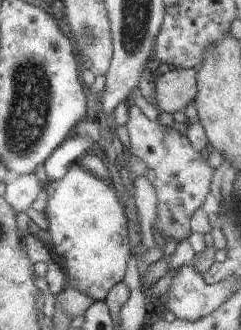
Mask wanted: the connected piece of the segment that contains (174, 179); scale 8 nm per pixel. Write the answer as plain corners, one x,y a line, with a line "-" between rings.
129,104
128,117
126,128
130,136
130,144
132,145
130,152
146,164
146,174
144,174
144,177
151,182
156,192
157,213
154,222
151,224
152,230
160,232
155,234
161,234
165,242
168,242
169,239
174,239
179,244
183,239
190,238
192,234
192,214
202,208
204,200
211,194
210,185
215,173
214,168
210,166
209,160
204,160
202,154
192,148
185,135
172,127
162,126
156,120
154,122
148,120
138,106

